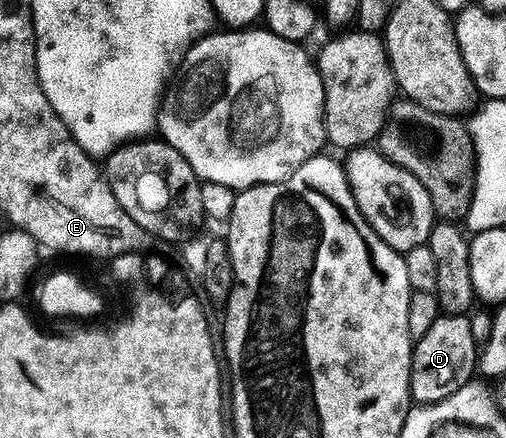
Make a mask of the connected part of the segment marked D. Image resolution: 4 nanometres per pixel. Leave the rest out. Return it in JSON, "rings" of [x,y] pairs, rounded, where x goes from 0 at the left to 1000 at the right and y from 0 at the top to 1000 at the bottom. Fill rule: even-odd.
{"rings":[[[872,717],[856,747],[842,758],[840,772],[818,779],[812,806],[812,909],[822,925],[860,922],[895,900],[911,881],[933,874],[943,849],[943,783],[935,772],[935,744],[929,719],[885,721]]]}

